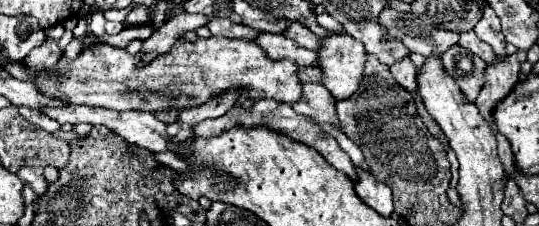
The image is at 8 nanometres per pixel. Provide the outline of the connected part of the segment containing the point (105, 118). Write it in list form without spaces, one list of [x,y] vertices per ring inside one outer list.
[[[60,106],[60,108],[48,108],[44,110],[46,116],[58,120],[60,124],[80,124],[80,122],[88,122],[88,124],[104,124],[108,126],[112,132],[120,134],[126,142],[142,146],[146,150],[152,152],[164,152],[170,146],[170,138],[166,136],[166,124],[162,120],[158,120],[152,112],[140,112],[140,110],[108,110],[108,108],[92,108],[92,106]]]

